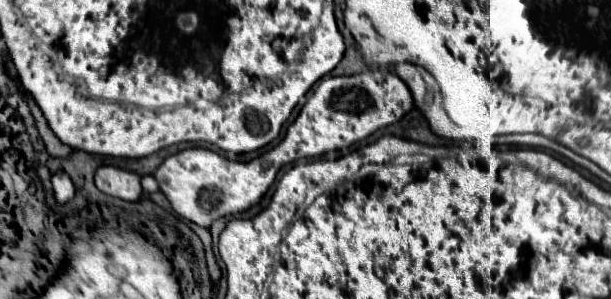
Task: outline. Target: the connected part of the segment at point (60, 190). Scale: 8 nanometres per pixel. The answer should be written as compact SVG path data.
M63 170L55 172L53 178L51 178L51 184L53 184L53 198L59 206L65 206L67 202L73 200L75 184L73 184L73 180L67 172L63 172Z

